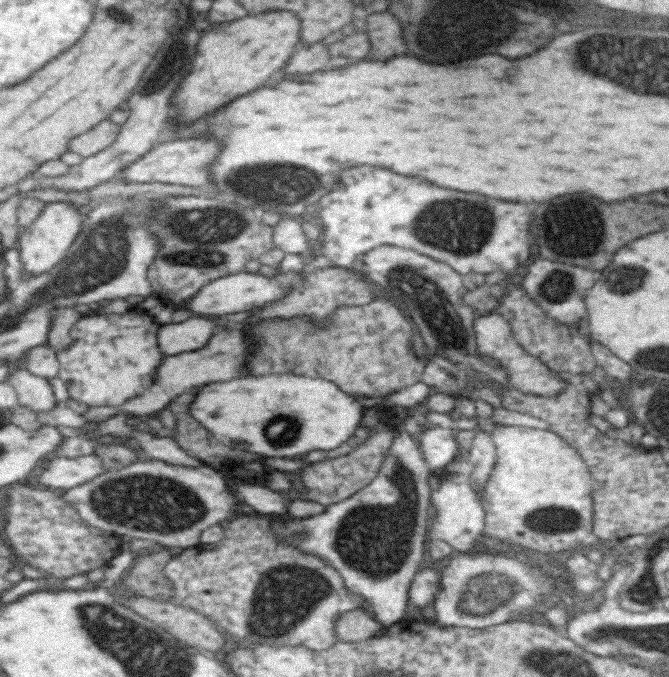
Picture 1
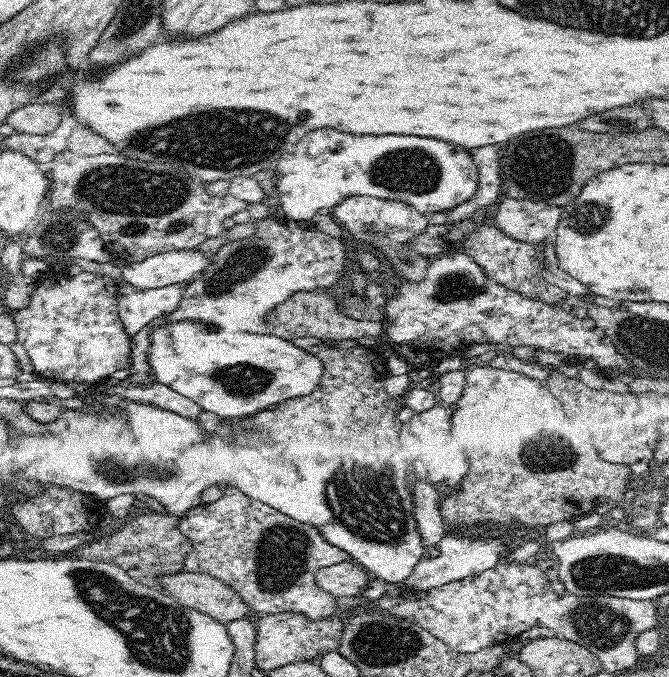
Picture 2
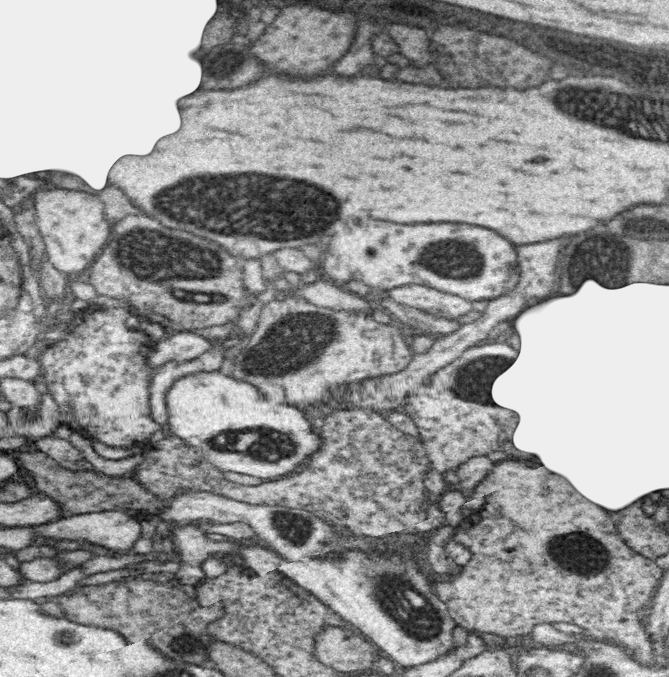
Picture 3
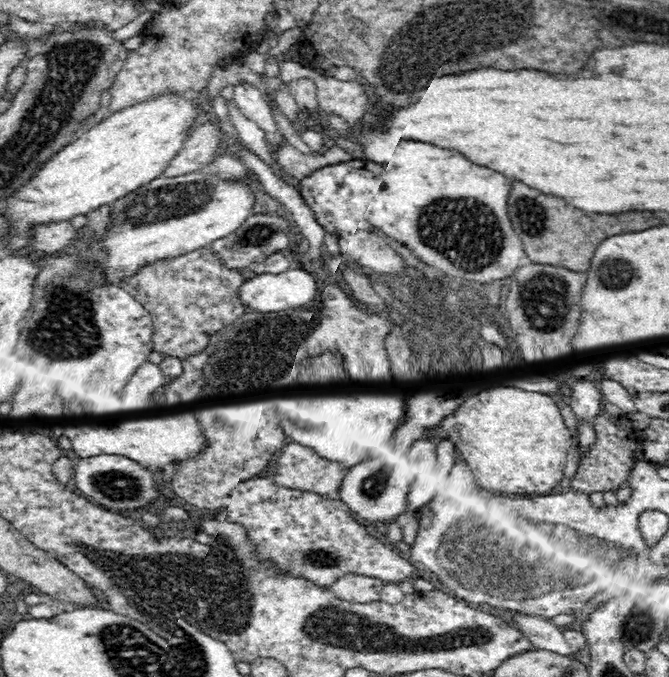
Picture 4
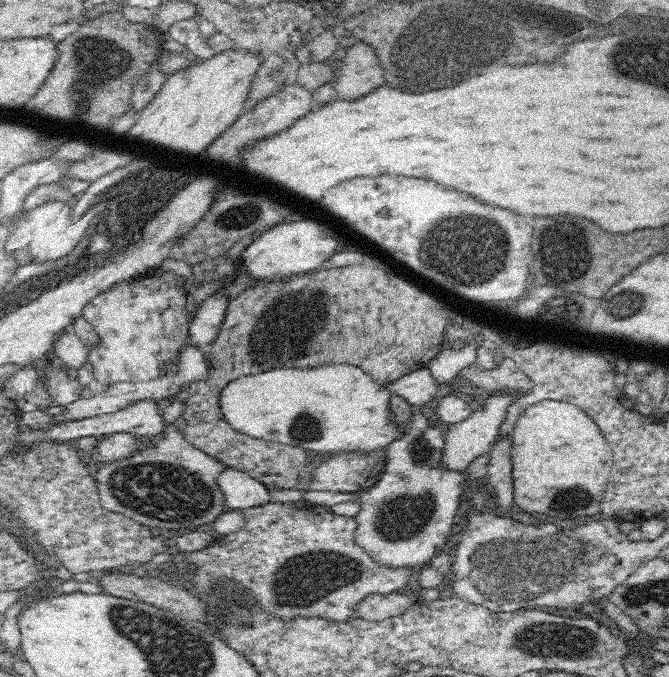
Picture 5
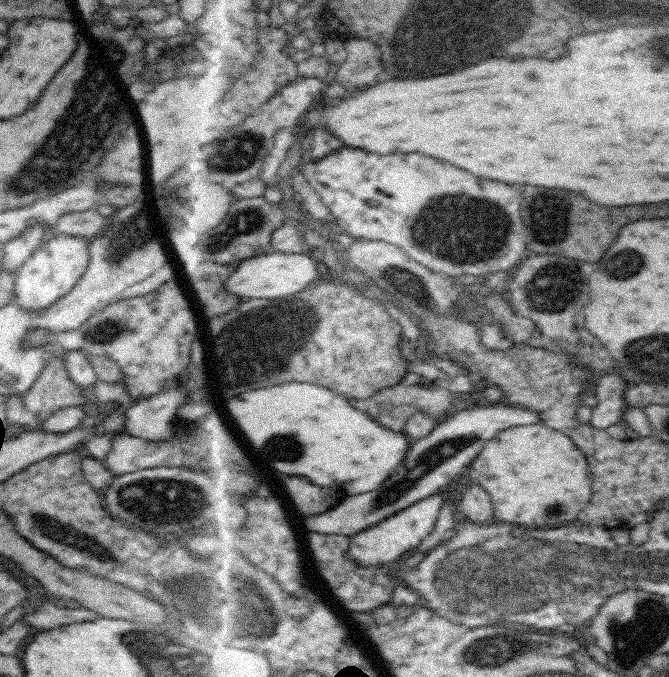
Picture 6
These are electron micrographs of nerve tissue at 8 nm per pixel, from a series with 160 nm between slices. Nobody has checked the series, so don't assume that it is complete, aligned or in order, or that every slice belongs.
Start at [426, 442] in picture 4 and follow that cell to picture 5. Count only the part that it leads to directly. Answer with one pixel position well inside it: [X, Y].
[413, 509]

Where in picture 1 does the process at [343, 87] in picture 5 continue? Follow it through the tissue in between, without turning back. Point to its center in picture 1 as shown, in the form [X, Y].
[383, 29]

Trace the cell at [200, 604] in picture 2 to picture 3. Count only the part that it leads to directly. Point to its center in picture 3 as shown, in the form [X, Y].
[249, 672]

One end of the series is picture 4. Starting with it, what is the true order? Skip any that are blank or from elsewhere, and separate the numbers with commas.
4, 6, 5, 1, 2, 3

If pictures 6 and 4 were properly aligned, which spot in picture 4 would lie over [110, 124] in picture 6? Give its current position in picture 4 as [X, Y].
[74, 128]

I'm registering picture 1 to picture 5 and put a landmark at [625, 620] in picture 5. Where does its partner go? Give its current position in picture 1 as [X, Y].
[609, 636]

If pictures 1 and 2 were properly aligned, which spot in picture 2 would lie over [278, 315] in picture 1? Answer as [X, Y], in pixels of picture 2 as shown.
[245, 274]

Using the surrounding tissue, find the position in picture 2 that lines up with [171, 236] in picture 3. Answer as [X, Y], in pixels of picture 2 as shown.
[119, 174]

